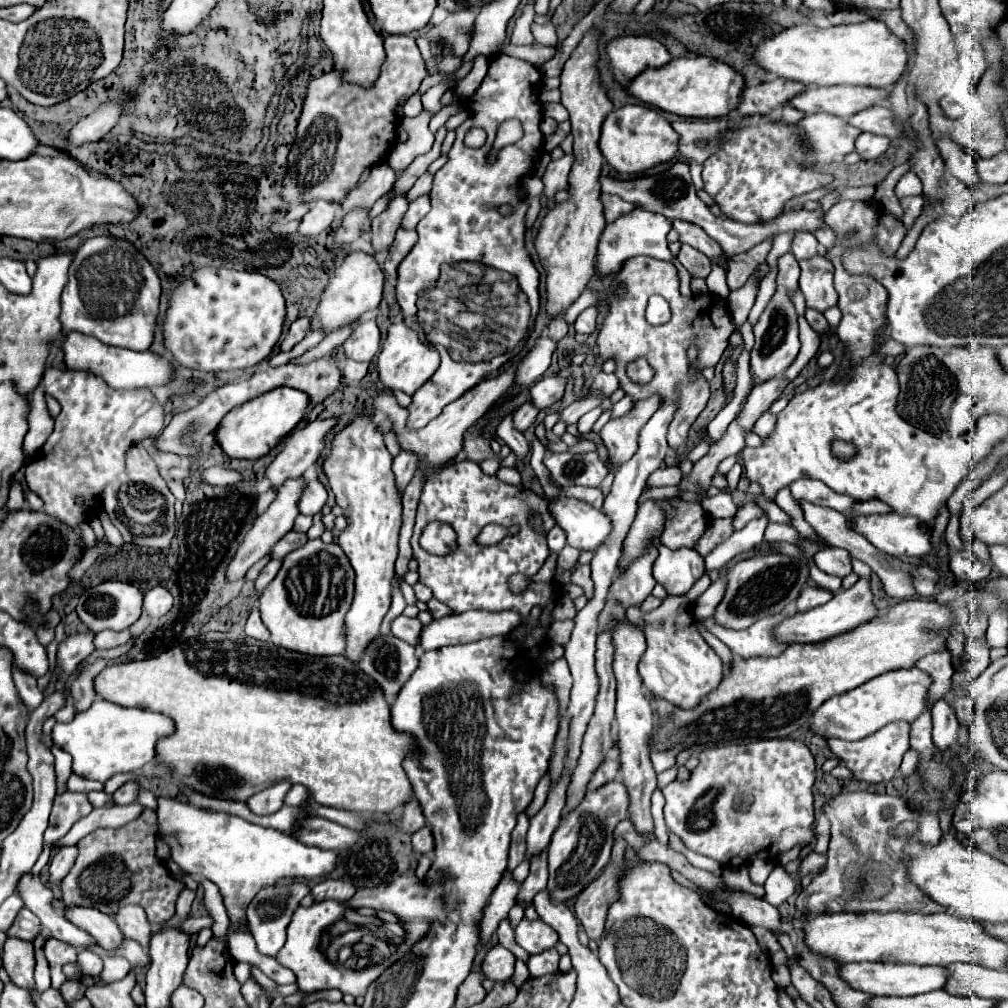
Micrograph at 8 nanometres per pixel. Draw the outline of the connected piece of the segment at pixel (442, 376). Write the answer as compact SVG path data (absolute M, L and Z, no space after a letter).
M436 346L438 354L440 354L440 368L434 372L434 376L430 378L430 382L426 382L426 386L422 386L414 396L412 396L412 404L408 406L408 426L410 428L422 428L426 426L430 420L434 420L442 408L454 400L458 400L464 392L472 390L478 382L482 382L484 378L488 378L490 374L494 374L500 366L504 366L508 362L508 356L498 356L490 362L476 362L476 364L470 364L470 362L454 362L450 358L450 354L446 352L446 348L443 346Z

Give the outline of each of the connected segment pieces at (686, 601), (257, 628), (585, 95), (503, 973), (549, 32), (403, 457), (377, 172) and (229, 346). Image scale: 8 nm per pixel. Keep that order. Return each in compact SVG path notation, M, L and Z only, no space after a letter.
M710 570L696 582L696 586L684 596L668 596L660 608L644 614L646 618L646 652L638 664L638 672L646 688L650 688L656 696L666 698L674 706L682 710L692 710L698 706L710 692L714 692L722 678L722 662L720 656L710 648L710 644L696 630L694 618L690 618L690 598L698 598L706 586L710 586Z
M258 608L252 610L252 614L250 614L248 622L246 622L246 636L256 638L256 640L264 640L264 642L270 638L266 626L264 626L262 620L260 620L260 612L258 612Z
M588 32L582 42L576 46L568 62L564 64L560 76L560 102L570 114L570 124L574 130L574 154L576 162L568 178L568 200L558 202L542 220L540 232L534 240L540 262L548 272L546 290L548 290L548 314L556 316L566 310L586 288L588 280L594 276L594 260L598 250L598 240L606 228L602 192L600 192L600 172L604 156L598 150L600 128L604 118L614 110L612 102L606 98L604 88L600 86L596 70L596 34Z
M498 944L486 954L486 958L482 962L482 972L484 972L484 976L488 976L492 980L502 982L514 974L514 962L516 962L514 954Z
M552 22L540 26L540 24L534 24L532 26L532 32L534 32L534 40L542 46L556 46L556 32L554 32L554 26Z
M400 452L394 462L392 462L392 472L396 476L396 488L400 492L404 492L404 488L408 486L412 474L416 470L416 454L410 452Z
M384 160L384 162L380 162L380 164L374 164L374 170L370 170L368 180L366 180L360 188L352 190L352 192L348 194L348 198L342 202L344 212L348 212L348 210L352 210L352 208L356 208L356 206L372 208L372 204L392 188L394 178L396 178L396 174L394 174L394 170L390 168L388 160Z
M200 268L192 272L192 278L174 290L164 320L164 346L170 350L174 360L186 368L222 372L238 368L254 368L264 362L276 342L282 336L282 324L286 318L284 296L280 288L266 276L244 270L228 268Z

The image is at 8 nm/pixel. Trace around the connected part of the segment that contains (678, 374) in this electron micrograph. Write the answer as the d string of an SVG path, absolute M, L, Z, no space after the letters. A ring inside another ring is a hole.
M646 256L630 258L622 266L622 270L618 272L616 280L612 282L612 288L610 288L610 310L604 318L600 334L598 334L598 356L604 358L604 360L606 358L616 360L616 366L618 366L616 376L620 378L620 388L624 392L628 392L634 400L648 398L650 394L660 394L662 400L666 400L666 398L672 398L672 394L680 388L682 398L680 398L678 410L674 414L674 422L670 422L670 430L668 430L668 446L672 450L678 450L678 448L684 446L690 426L694 424L694 420L704 410L704 406L710 398L708 382L700 374L700 370L706 368L706 366L716 366L718 364L718 360L722 358L722 354L728 346L728 338L734 332L734 320L728 312L726 300L714 298L712 294L682 298L680 290L678 290L680 288L680 278L678 278L676 266L670 264L670 262L658 262L654 258L646 258ZM618 282L622 282L626 286L626 296L622 300L612 298L612 288ZM652 294L660 294L670 304L672 318L670 318L670 322L666 322L662 326L652 326L644 318L644 310L646 310L648 298ZM690 344L700 346L700 356L698 356L698 362L696 362L696 376L698 376L696 382L692 382L688 378L686 348ZM642 356L648 360L648 364L654 370L654 378L646 384L634 382L626 374L628 364L642 358Z

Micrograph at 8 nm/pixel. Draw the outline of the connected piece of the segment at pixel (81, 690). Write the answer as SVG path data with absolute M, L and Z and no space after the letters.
M98 658L96 664L92 662L86 667L79 665L81 671L71 686L71 696L73 697L77 713L87 710L95 700L96 693L93 688L93 679L106 666L108 666L108 662L102 660L102 658Z

